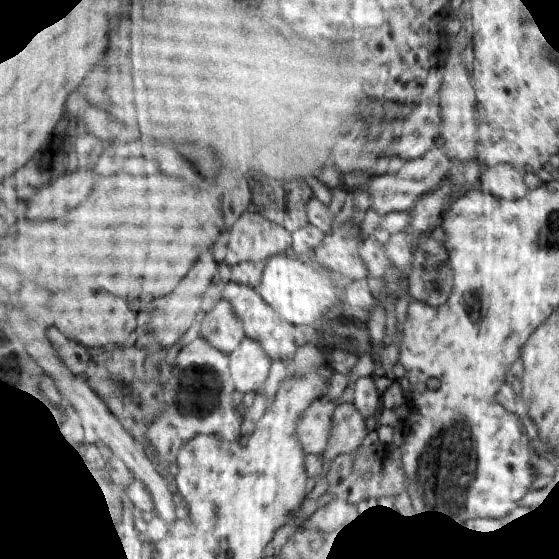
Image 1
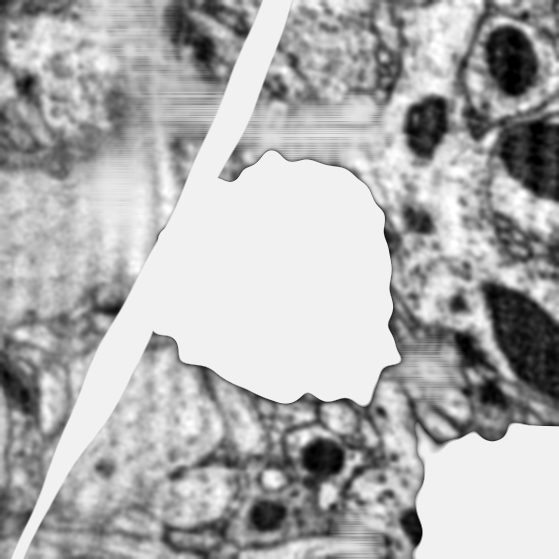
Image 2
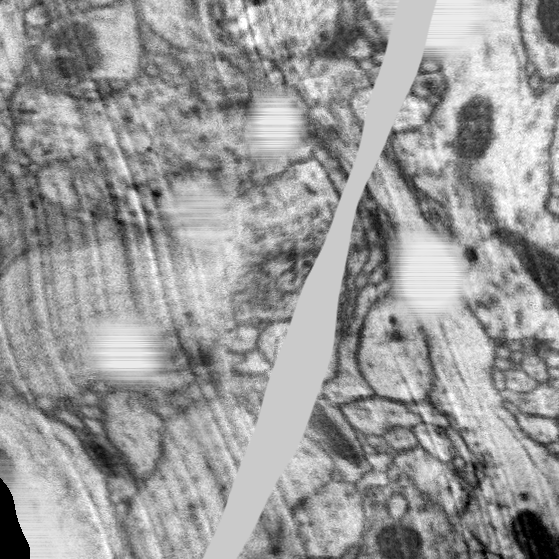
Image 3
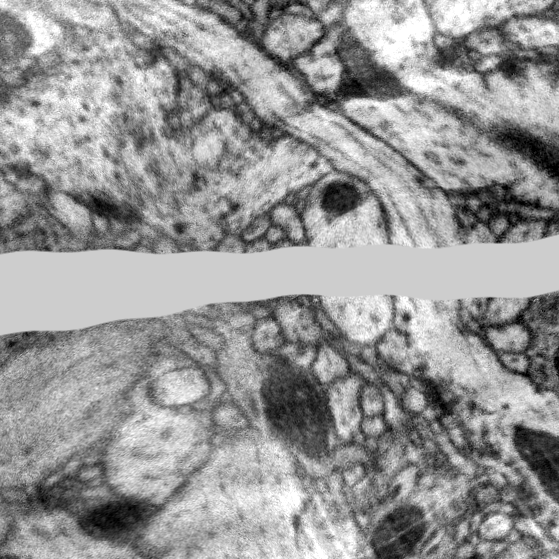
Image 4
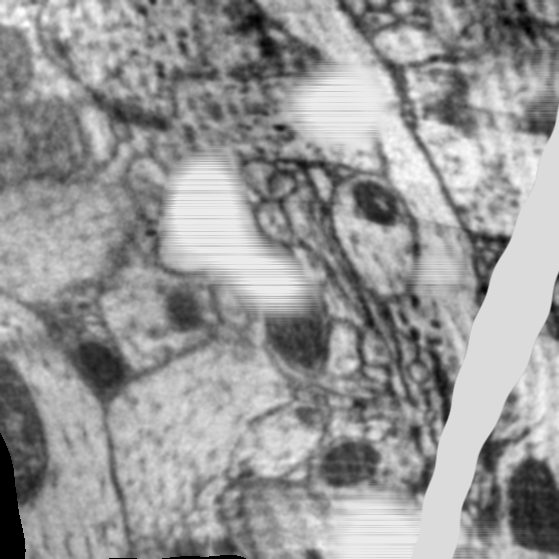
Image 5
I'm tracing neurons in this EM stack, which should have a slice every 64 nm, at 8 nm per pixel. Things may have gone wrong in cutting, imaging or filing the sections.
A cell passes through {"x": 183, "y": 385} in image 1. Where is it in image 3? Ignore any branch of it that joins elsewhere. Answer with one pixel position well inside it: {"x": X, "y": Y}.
{"x": 433, "y": 478}

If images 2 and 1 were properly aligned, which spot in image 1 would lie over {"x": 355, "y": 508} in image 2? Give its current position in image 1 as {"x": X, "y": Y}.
{"x": 184, "y": 462}

